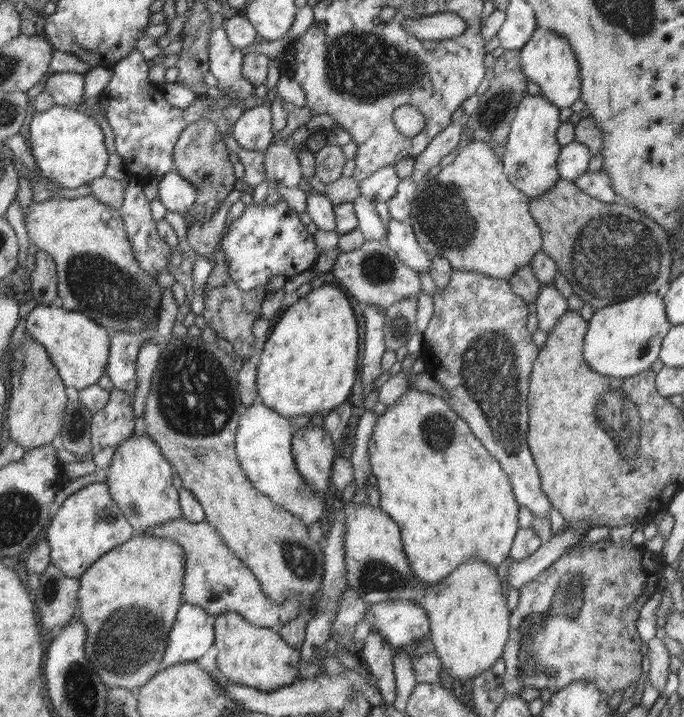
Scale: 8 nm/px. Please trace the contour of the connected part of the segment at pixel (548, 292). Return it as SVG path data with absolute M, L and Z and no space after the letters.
M542 284L535 303L537 306L538 329L543 330L548 335L556 326L558 319L568 311L567 299L553 284Z

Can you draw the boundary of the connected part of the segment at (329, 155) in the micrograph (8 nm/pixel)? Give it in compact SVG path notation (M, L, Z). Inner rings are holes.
M324 145L315 152L315 183L319 188L333 183L341 177L347 162L340 145Z

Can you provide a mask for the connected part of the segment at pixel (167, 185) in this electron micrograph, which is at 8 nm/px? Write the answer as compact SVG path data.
M176 170L163 174L158 185L158 198L167 211L186 214L195 201L195 188Z

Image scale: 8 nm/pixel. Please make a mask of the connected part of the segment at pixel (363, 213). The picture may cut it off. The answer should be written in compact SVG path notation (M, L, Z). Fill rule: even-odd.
M360 194L353 200L353 204L358 219L357 227L364 233L365 240L379 240L386 243L387 225L382 223L373 200Z

